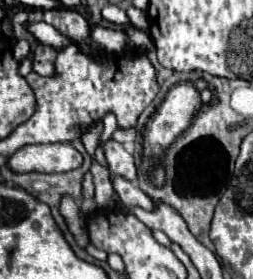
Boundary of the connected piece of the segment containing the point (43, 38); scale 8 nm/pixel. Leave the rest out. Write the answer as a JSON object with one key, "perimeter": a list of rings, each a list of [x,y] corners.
{"perimeter":[[[31,21],[31,23],[25,23],[25,27],[29,29],[29,33],[31,33],[39,43],[51,45],[51,47],[55,47],[57,51],[61,51],[65,45],[69,45],[69,39],[63,37],[63,35],[61,35],[53,25],[49,25],[49,23],[43,23],[43,21],[35,23],[35,21]]]}

